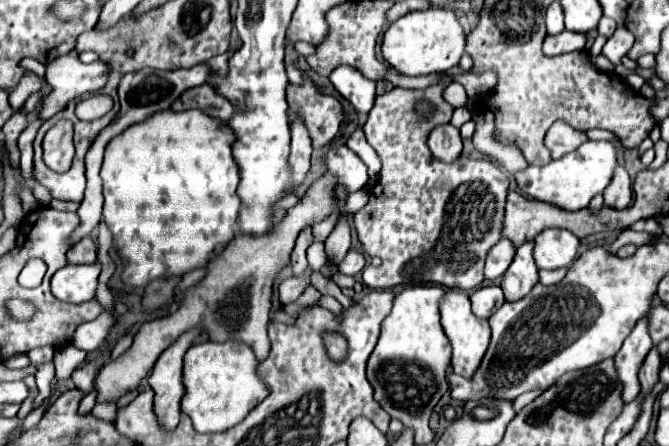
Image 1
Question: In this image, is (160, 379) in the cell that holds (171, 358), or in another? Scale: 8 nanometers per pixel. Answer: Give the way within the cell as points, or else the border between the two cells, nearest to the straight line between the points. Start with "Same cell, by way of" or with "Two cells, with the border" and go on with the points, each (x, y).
Same cell, by way of (170, 369)

